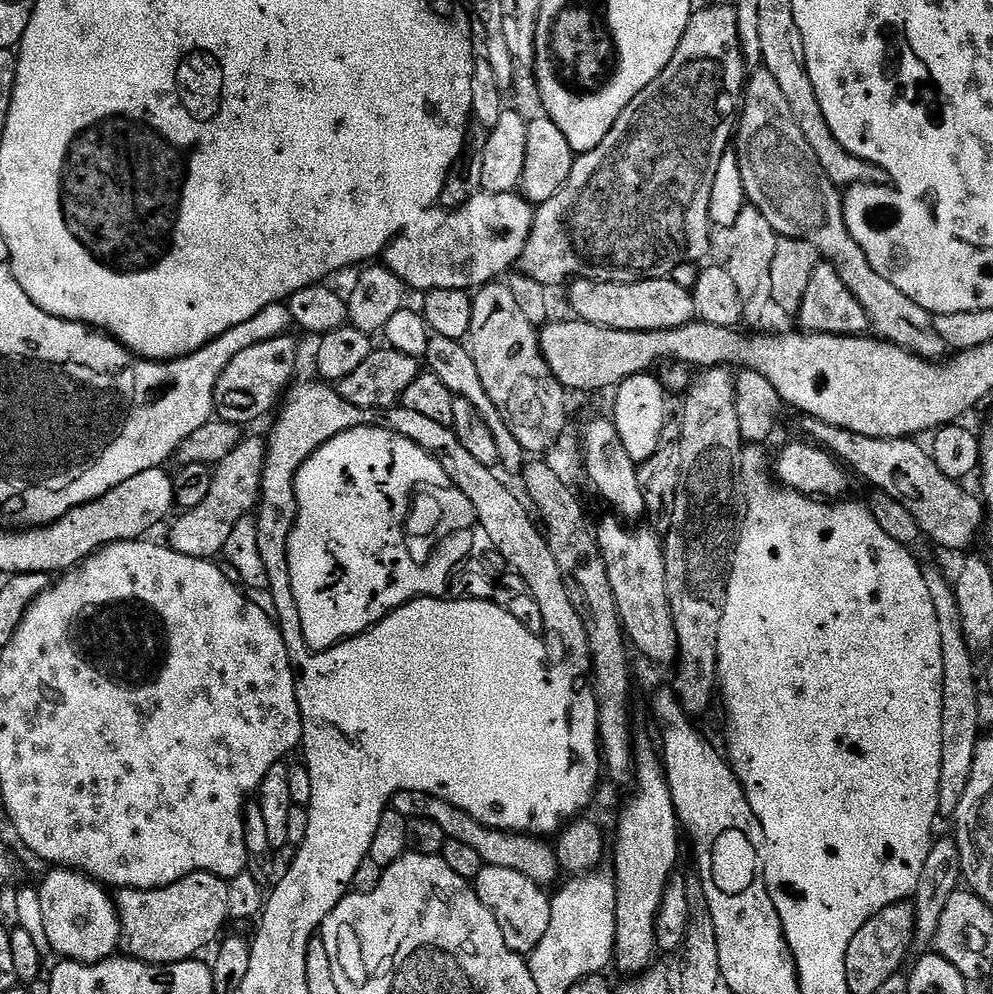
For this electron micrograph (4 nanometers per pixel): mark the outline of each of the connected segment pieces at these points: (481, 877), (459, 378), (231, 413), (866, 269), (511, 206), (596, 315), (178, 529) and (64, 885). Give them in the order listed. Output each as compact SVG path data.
M486 866L478 874L474 881L474 887L482 906L489 908L498 922L498 930L502 930L502 938L506 938L506 946L510 950L521 954L530 954L542 942L542 937L546 935L546 930L550 927L550 910L552 902L547 892L541 885L534 883L526 874L518 874L518 870L506 870L502 866Z
M432 334L429 335L428 349L425 350L423 359L426 364L428 360L427 367L431 372L438 378L442 378L442 382L446 382L446 386L452 391L453 396L470 402L478 410L478 414L482 414L482 418L490 426L490 434L494 434L494 443L498 445L499 467L505 468L508 472L523 473L526 463L525 450L522 446L518 446L518 438L514 438L514 434L510 434L510 426L506 426L502 414L494 406L494 402L490 402L490 394L486 394L482 382L478 378L474 358L467 347L454 338L442 338Z
M292 334L246 346L246 350L230 358L230 366L226 366L226 370L222 370L218 378L215 415L226 422L234 422L241 426L262 419L268 411L271 413L281 403L286 389L293 383L292 375L295 372L296 340Z
M763 66L757 67L753 72L756 73L753 76L751 73L744 90L742 111L738 116L738 131L734 136L734 151L738 158L738 166L742 170L742 186L747 203L762 210L766 222L774 226L777 237L810 242L810 246L814 246L814 250L825 261L835 266L838 278L842 278L846 290L850 290L850 294L858 298L862 310L866 310L871 331L877 337L887 340L889 344L896 344L902 350L921 356L924 360L943 361L949 355L950 349L946 346L942 334L938 334L933 313L922 310L918 302L906 298L902 290L886 282L886 278L879 276L874 266L870 266L866 254L862 254L862 246L854 242L846 226L841 189L824 173L818 158L814 158L814 150L810 150L810 142L806 142L798 122L794 122L794 114L790 114L790 102L786 102L774 74L770 74Z
M481 191L479 196L470 198L460 208L432 208L406 230L395 236L382 253L383 267L391 272L409 289L417 288L420 294L430 290L479 290L486 284L499 281L508 267L520 259L522 250L532 234L533 205L515 191L494 194Z
M665 278L663 280L643 280L633 284L618 282L602 282L601 280L575 279L567 285L568 304L572 307L571 315L588 324L597 324L599 328L613 328L627 332L661 332L674 330L678 326L686 326L697 319L695 298L691 291L683 289L677 283Z
M256 436L241 439L240 445L232 451L226 458L222 458L220 464L212 468L212 485L210 486L210 494L206 494L199 506L181 511L180 517L176 521L171 521L172 529L168 532L167 543L178 554L186 554L190 558L198 558L199 560L212 560L219 557L223 553L226 546L226 538L230 538L231 531L234 526L238 526L238 522L243 516L255 513L260 503L260 479L264 473L264 459L268 449L265 441L260 440Z
M56 866L49 872L52 873L38 884L38 891L42 898L42 918L46 921L46 938L52 952L61 959L78 961L79 964L96 964L117 955L120 947L120 916L116 913L113 893L99 880L74 868Z

